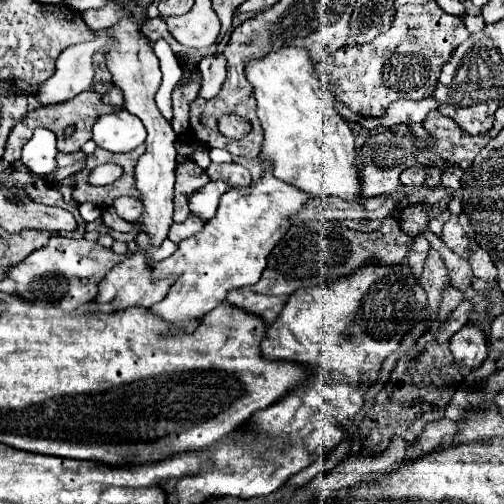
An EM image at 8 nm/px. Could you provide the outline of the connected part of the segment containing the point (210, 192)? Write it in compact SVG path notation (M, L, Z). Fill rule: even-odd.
M210 181L206 187L198 189L198 191L188 199L190 215L192 215L192 217L198 217L200 221L206 223L210 217L214 217L218 199L220 199L226 191L228 191L228 185L224 185L224 181Z

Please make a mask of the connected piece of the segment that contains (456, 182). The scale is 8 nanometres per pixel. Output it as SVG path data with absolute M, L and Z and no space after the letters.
M448 167L444 173L442 173L442 181L440 181L440 185L450 193L450 191L458 191L460 189L460 181L462 181L462 169L458 169L458 167Z

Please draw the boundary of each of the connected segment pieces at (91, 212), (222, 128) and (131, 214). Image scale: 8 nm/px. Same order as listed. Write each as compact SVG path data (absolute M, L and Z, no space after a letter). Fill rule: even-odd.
M91 203L79 205L79 212L84 221L96 221L102 215L102 209L94 209L94 206Z
M222 115L218 121L218 131L224 137L232 137L232 139L242 139L248 131L250 131L250 123L238 115Z
M118 197L114 201L114 207L116 207L118 215L130 223L136 221L136 217L140 217L140 213L142 213L142 205L136 197Z

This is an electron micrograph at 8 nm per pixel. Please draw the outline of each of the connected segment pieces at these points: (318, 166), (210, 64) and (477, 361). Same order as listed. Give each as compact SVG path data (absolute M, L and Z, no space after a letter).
M288 47L276 53L270 53L268 57L256 59L248 63L246 69L248 81L254 87L254 97L258 105L258 121L264 129L262 149L260 149L260 167L262 171L272 169L272 173L294 185L296 189L318 197L340 197L348 203L358 203L362 199L360 189L360 169L356 167L356 145L354 145L354 133L348 127L348 123L336 113L334 109L334 97L330 93L328 85L320 85L320 79L314 75L314 63L302 49Z
M222 53L204 57L200 61L200 71L202 71L202 91L200 97L214 97L220 91L220 85L224 83L226 77L226 59Z
M464 325L458 333L452 335L450 351L456 365L466 369L478 369L488 355L486 335L476 325Z

